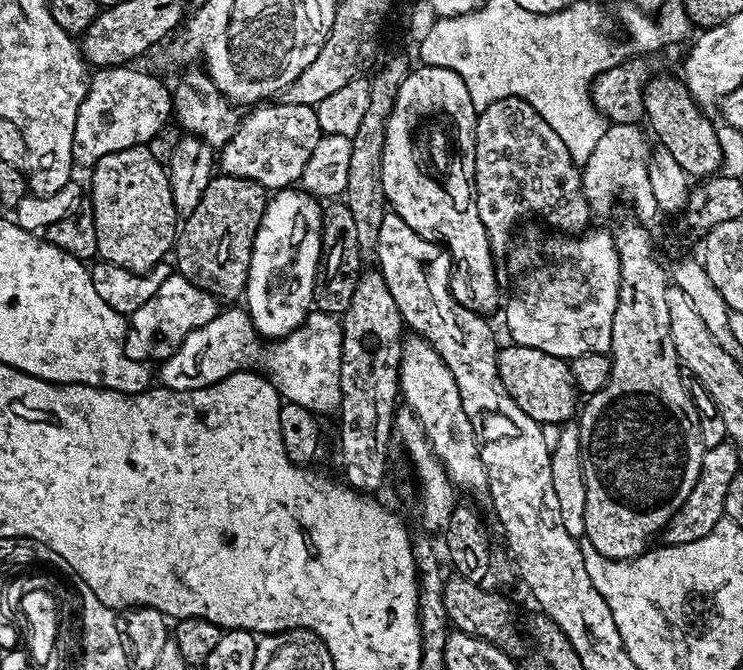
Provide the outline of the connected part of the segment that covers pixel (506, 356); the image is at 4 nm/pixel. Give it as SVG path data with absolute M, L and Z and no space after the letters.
M509 343L507 347L501 347L496 357L502 384L506 386L510 398L514 398L522 411L530 414L530 418L534 418L534 422L540 425L554 423L563 426L569 423L578 412L578 389L572 377L571 363L530 346Z

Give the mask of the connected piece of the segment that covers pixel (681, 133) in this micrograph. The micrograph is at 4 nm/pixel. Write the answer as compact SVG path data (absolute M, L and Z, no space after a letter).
M653 75L644 88L644 114L650 132L652 127L651 135L656 135L659 145L670 150L678 166L682 166L682 170L686 170L689 177L709 178L717 175L723 162L716 134L717 125L711 124L704 117L705 109L696 103L683 79L676 77L675 80L672 76L660 75Z

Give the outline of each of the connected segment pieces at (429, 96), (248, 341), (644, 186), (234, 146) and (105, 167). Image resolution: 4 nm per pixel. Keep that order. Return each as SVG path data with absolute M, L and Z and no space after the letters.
M429 64L413 67L398 90L393 112L386 122L385 148L382 150L382 190L384 191L384 199L388 201L391 211L397 212L406 222L406 226L410 226L410 230L414 230L427 240L439 242L446 249L448 255L452 257L452 262L455 267L453 267L450 273L450 279L452 281L452 292L455 294L457 300L467 302L473 312L489 314L488 312L494 311L496 307L496 311L501 307L502 296L500 300L500 280L496 277L497 257L486 243L482 218L478 216L476 175L474 174L474 146L476 145L477 115L478 110L474 106L474 102L470 102L470 90L466 90L466 82L462 82L462 78L458 74L454 74L454 70L446 70L442 66L430 66Z
M228 306L217 311L206 326L186 334L186 338L163 360L158 368L158 380L170 390L198 390L222 382L230 374L255 369L264 360L263 375L275 386L277 392L289 404L306 406L306 410L323 414L335 413L340 406L340 359L342 358L341 321L331 311L313 310L308 317L285 336L273 339L265 350L260 343L252 317L240 308Z
M609 123L606 134L602 134L598 146L594 146L594 154L590 154L588 161L583 164L581 169L583 194L593 213L597 215L608 213L620 198L628 200L637 208L641 221L649 222L648 220L659 213L649 176L649 137L646 132L644 137L643 131L645 132L645 129L640 124Z
M268 102L263 106L253 107L249 112L252 113L241 119L236 127L236 133L224 143L223 148L219 149L219 171L225 176L242 176L258 182L266 190L293 187L301 179L303 168L310 161L310 154L313 153L322 135L315 107L311 104Z
M139 146L130 149L118 150L116 153L106 154L91 169L90 189L92 201L90 207L94 214L98 246L96 247L101 261L117 264L131 272L147 274L165 259L164 256L173 251L178 235L178 217L174 198L170 194L170 182L163 163L156 161L151 147Z

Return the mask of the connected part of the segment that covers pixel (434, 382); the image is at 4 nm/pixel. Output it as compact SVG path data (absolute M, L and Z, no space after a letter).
M419 334L409 335L404 342L400 359L400 396L403 403L415 412L425 439L453 485L461 493L473 492L483 497L488 491L486 466L482 466L474 426L470 426L470 418L466 418L466 410L462 410L462 398L454 374L450 374L446 362L429 340Z

